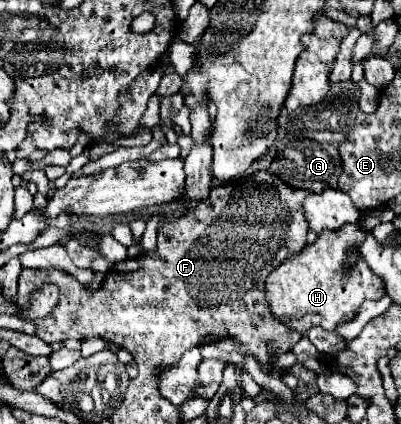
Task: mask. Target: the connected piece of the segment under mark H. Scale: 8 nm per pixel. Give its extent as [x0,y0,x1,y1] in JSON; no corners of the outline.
[267,223,385,333]

